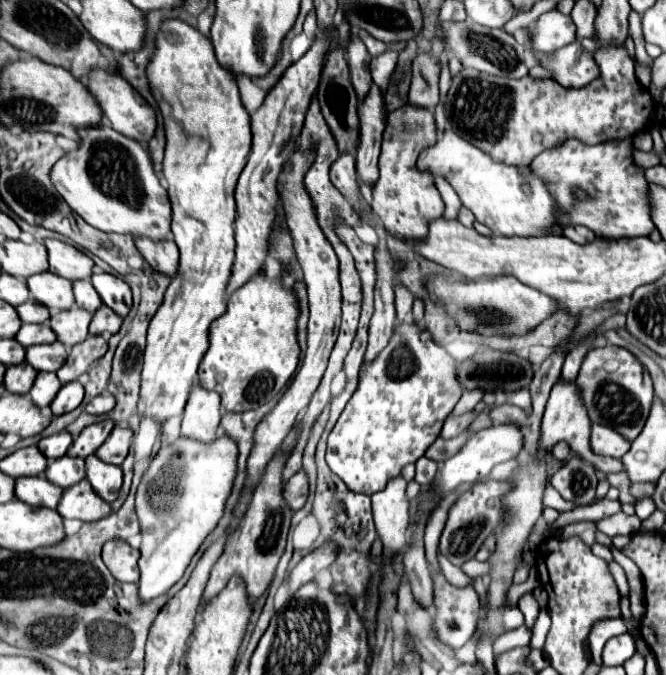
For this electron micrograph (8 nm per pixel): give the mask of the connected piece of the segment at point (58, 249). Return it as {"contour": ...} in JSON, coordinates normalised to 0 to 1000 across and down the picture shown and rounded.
{"contour":[[[69,354],[66,363],[72,369],[75,401],[78,404],[84,404],[90,410],[99,410],[105,416],[138,410],[141,387],[129,375],[123,375],[111,363],[93,360],[87,354]]]}

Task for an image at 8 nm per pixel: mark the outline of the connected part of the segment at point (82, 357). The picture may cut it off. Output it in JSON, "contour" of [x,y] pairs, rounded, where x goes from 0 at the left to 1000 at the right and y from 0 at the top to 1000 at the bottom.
{"contour":[[[135,496],[126,508],[117,508],[114,514],[108,514],[96,544],[90,544],[90,550],[84,550],[93,570],[114,564],[123,553],[129,553],[135,547],[135,541],[159,523],[159,517],[162,517],[162,508],[150,496]]]}

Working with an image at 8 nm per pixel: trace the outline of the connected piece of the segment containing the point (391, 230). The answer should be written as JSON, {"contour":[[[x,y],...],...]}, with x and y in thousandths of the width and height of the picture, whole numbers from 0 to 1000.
{"contour":[[[619,153],[604,156],[589,164],[583,185],[577,191],[574,227],[571,227],[571,265],[559,277],[559,313],[574,327],[577,339],[592,354],[631,357],[643,348],[643,330],[664,321],[667,298],[652,274],[649,259],[631,256],[625,250],[625,236],[637,218],[646,218],[655,209],[655,182],[652,167]]]}

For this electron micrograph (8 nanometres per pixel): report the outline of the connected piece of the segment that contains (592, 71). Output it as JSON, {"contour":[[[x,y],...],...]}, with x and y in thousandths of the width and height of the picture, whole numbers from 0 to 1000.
{"contour":[[[796,49],[790,52],[790,79],[793,84],[823,102],[829,108],[829,117],[847,129],[877,129],[880,123],[892,120],[901,111],[901,102],[892,90],[892,79],[877,76],[874,67],[865,61],[853,70],[844,70],[826,81],[808,81],[799,73]]]}

